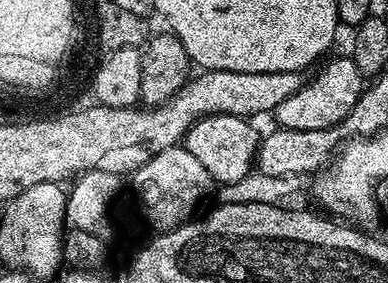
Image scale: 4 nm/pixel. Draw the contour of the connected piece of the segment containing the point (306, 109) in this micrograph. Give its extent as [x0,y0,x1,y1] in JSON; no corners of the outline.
[272,57,364,132]

